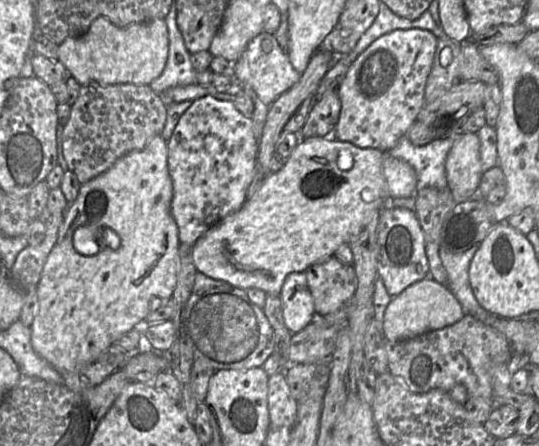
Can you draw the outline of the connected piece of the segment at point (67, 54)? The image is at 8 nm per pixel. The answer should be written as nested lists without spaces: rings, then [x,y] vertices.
[[[100,16],[87,32],[68,37],[58,45],[58,60],[80,85],[92,81],[101,85],[149,85],[163,72],[169,54],[169,33],[164,19],[118,27]]]

